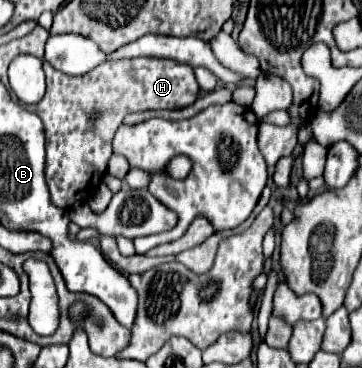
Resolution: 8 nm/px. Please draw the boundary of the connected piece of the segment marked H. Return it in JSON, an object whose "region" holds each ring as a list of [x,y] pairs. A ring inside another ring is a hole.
{"region":[[[162,58],[102,62],[84,76],[68,76],[52,68],[48,62],[44,62],[43,69],[46,76],[45,95],[40,104],[36,104],[36,110],[28,104],[24,104],[24,108],[36,112],[44,122],[45,179],[50,188],[52,204],[64,210],[76,202],[88,202],[98,190],[106,164],[112,156],[112,138],[126,114],[186,108],[196,102],[200,92],[190,66]],[[50,88],[54,88],[54,92],[50,92]],[[90,112],[100,112],[102,118],[90,120]]]}

